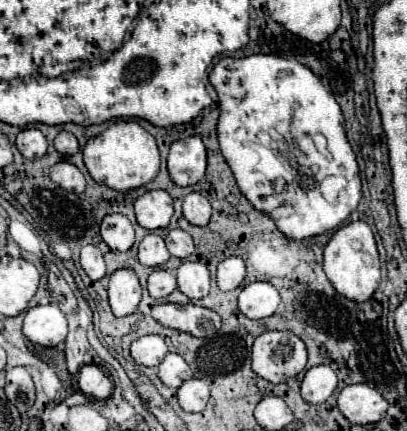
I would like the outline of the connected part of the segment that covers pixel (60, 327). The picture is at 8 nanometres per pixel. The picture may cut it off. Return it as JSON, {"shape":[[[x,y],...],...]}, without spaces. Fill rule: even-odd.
{"shape":[[[57,305],[31,307],[23,323],[25,337],[43,347],[55,347],[67,337],[67,319]]]}

